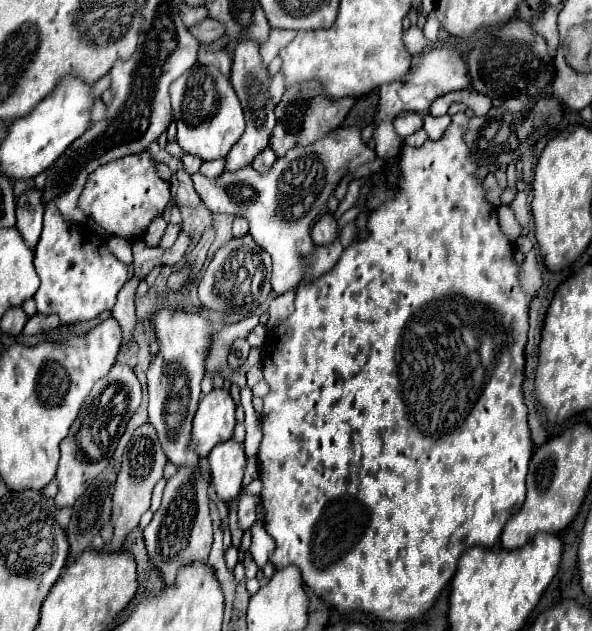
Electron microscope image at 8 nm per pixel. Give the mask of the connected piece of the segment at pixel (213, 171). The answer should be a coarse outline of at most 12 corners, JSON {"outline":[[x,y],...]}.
{"outline":[[204,161],[200,173],[204,177],[220,177],[224,161]]}

